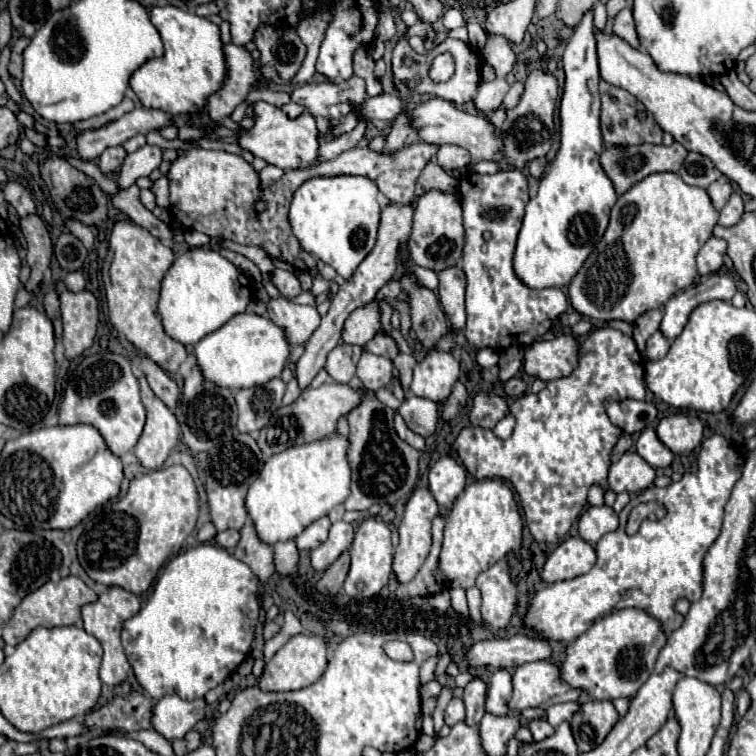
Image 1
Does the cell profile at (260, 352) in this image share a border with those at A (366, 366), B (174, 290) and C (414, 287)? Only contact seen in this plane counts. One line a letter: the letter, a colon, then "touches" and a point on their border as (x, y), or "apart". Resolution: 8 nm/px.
A: apart
B: touches (216, 329)
C: apart

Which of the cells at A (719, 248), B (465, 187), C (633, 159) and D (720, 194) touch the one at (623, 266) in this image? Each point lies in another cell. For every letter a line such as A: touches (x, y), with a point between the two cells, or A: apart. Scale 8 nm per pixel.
A: touches (698, 252)
B: touches (567, 297)
C: touches (645, 177)
D: touches (711, 201)

